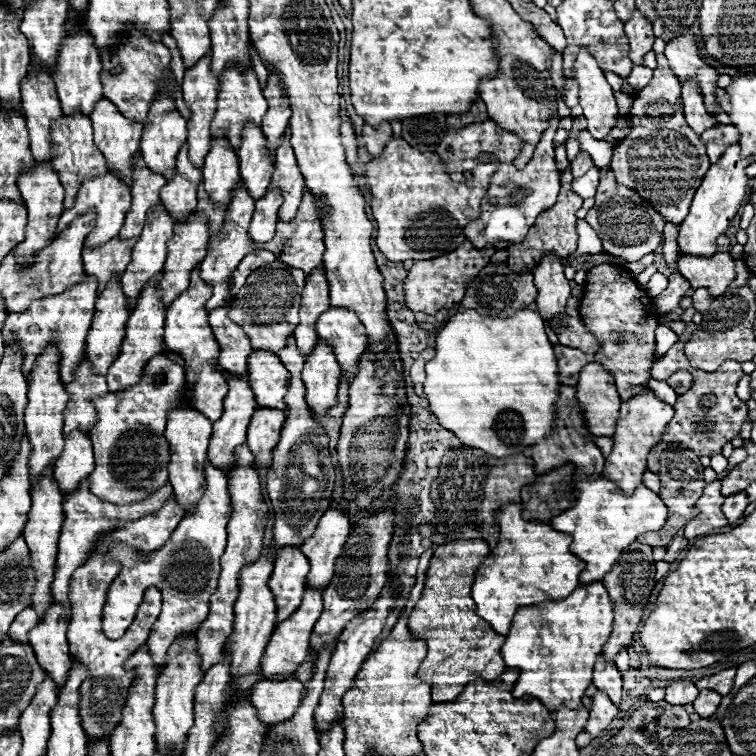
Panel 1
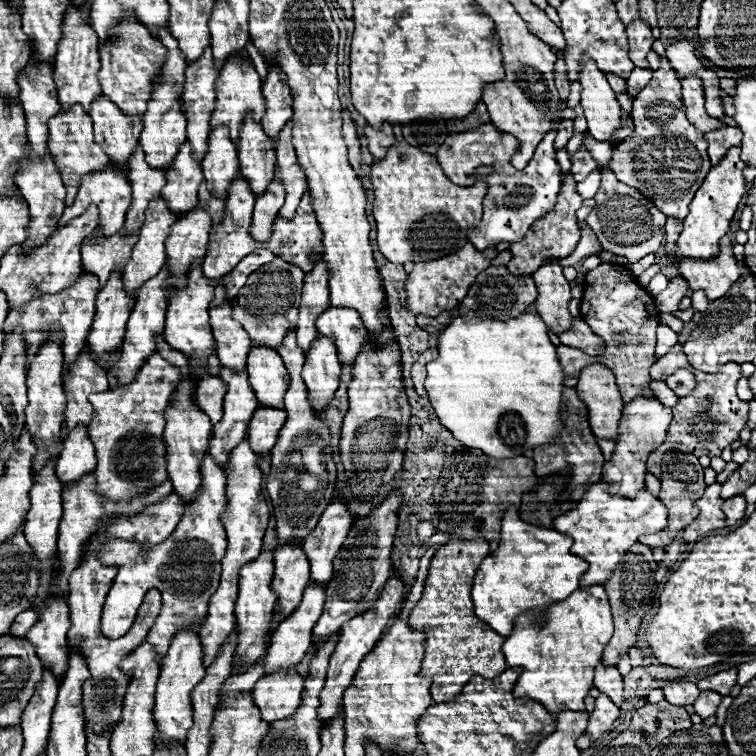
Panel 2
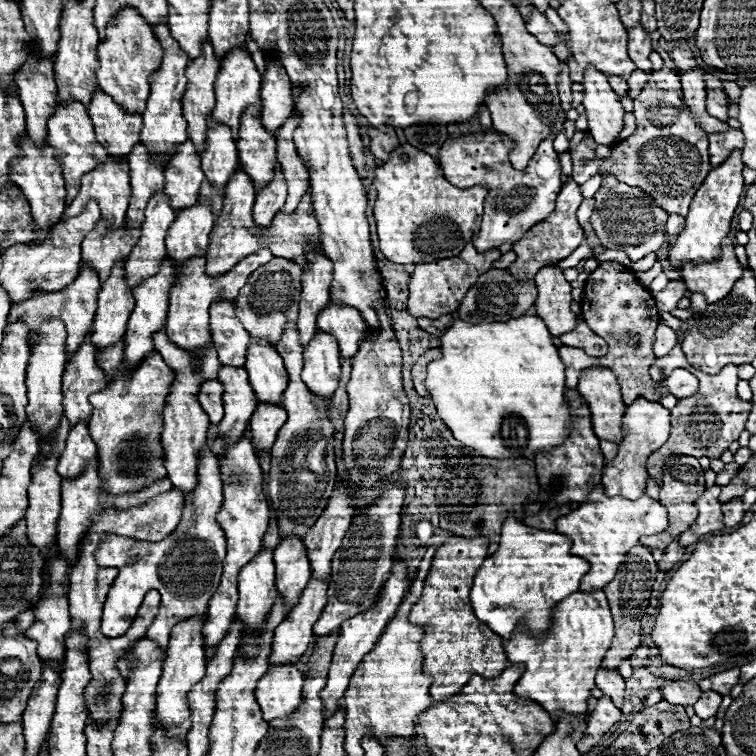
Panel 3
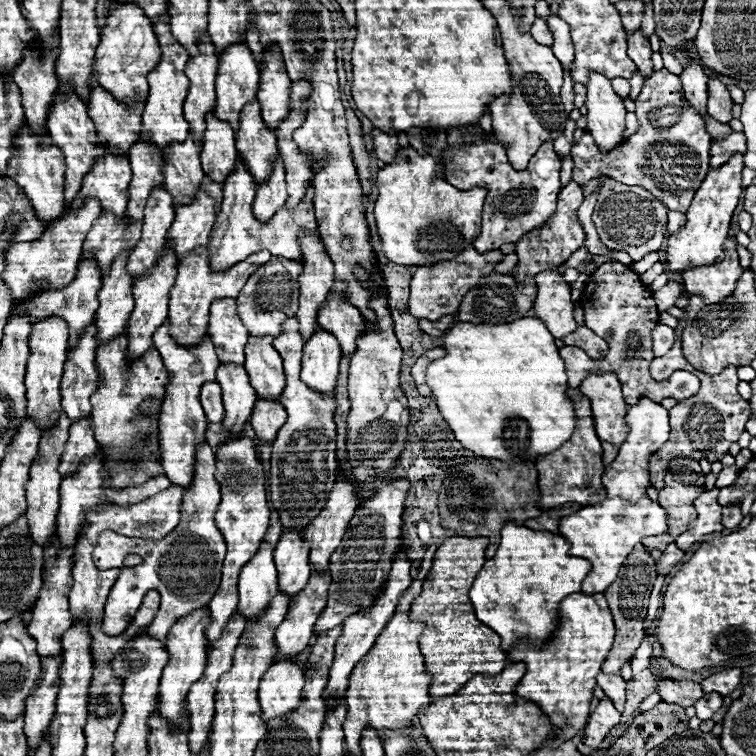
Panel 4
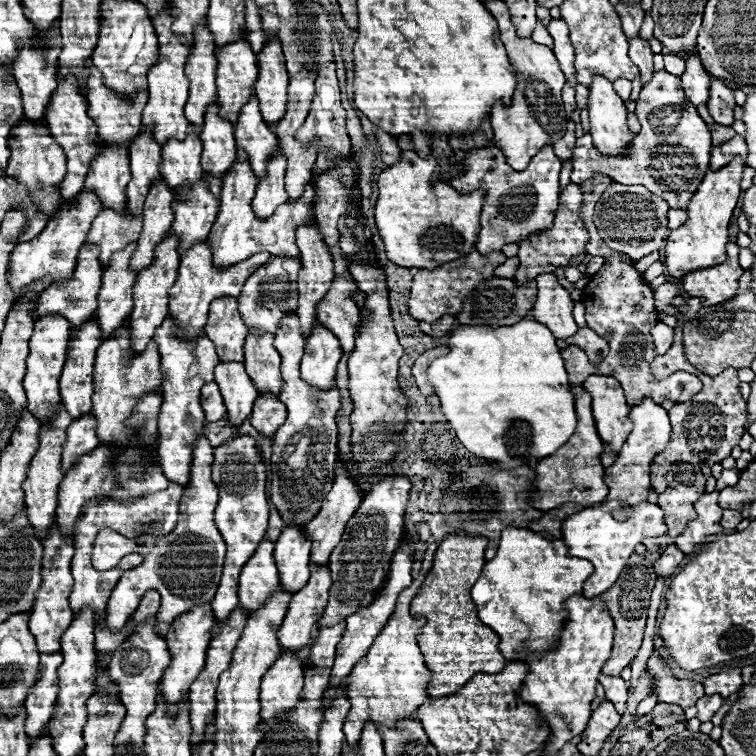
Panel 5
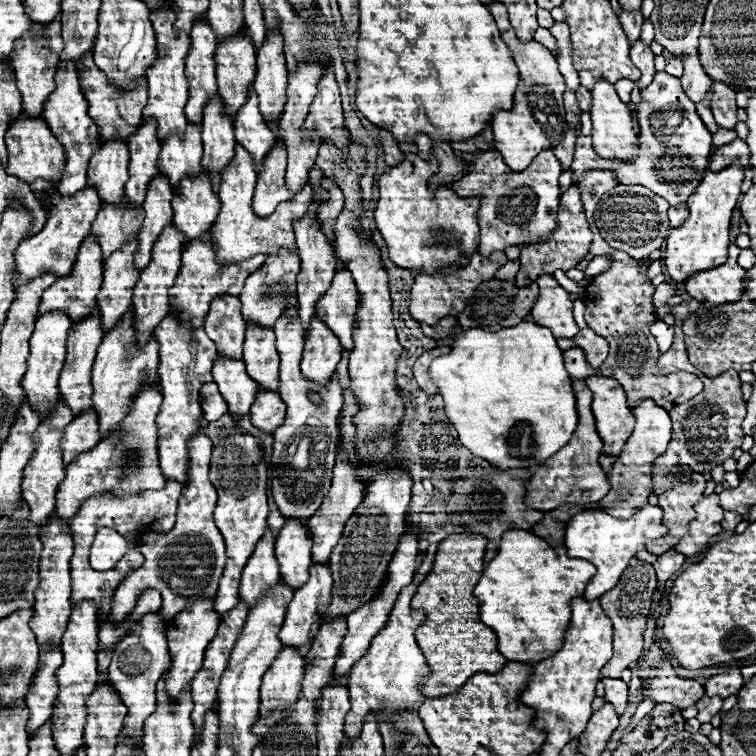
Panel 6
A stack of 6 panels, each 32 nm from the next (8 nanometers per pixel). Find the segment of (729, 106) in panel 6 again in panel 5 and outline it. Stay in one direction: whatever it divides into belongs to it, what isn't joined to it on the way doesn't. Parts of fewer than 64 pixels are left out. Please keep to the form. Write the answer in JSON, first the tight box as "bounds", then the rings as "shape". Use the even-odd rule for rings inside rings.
{"bounds":[708,78,736,126],"shape":[[[712,78],[712,82],[710,82],[710,100],[708,100],[708,110],[710,110],[712,118],[718,124],[732,126],[734,106],[736,106],[736,102],[734,102],[732,90],[726,84],[722,84],[718,78]]]}

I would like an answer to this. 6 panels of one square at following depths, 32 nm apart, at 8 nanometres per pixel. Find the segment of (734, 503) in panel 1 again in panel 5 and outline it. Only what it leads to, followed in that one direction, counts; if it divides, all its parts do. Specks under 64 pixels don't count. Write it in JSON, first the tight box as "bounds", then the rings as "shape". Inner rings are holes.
{"bounds":[722,508,742,528],"shape":[[[726,508],[724,510],[724,516],[722,516],[722,526],[724,528],[736,528],[736,524],[742,520],[742,514],[740,514],[740,510],[730,510],[730,508]]]}

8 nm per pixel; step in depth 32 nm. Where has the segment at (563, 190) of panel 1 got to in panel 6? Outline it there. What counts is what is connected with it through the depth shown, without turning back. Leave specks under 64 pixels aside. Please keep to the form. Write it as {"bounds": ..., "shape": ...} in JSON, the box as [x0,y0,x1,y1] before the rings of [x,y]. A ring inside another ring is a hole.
{"bounds":[516,184,592,284],"shape":[[[572,184],[562,196],[560,196],[560,210],[558,210],[558,224],[556,230],[542,242],[534,244],[522,244],[520,246],[520,270],[516,274],[516,284],[532,284],[542,274],[554,274],[554,270],[570,270],[588,254],[588,246],[592,242],[592,232],[588,230],[588,222],[582,214],[582,200],[580,190],[576,184]]]}

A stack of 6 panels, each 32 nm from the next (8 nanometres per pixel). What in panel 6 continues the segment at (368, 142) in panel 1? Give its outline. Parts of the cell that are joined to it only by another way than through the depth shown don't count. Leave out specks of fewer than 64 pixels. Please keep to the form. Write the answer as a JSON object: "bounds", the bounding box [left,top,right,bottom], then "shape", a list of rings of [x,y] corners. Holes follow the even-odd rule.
{"bounds":[380,130,404,166],"shape":[[[384,130],[380,132],[380,142],[382,142],[382,148],[384,148],[384,162],[388,166],[396,166],[404,158],[404,154],[398,148],[398,142],[394,140],[394,136],[390,132],[384,132]]]}

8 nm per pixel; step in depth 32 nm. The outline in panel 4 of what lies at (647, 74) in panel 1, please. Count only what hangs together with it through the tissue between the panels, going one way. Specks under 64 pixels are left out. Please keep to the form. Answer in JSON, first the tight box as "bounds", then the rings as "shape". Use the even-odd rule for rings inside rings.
{"bounds":[629,71,645,101],"shape":[[[639,71],[634,73],[632,78],[629,79],[629,83],[630,83],[630,86],[631,86],[631,91],[630,91],[630,94],[629,94],[629,98],[631,100],[635,101],[636,98],[638,98],[638,96],[641,92],[641,89],[644,85],[644,82],[645,82],[645,78]]]}

